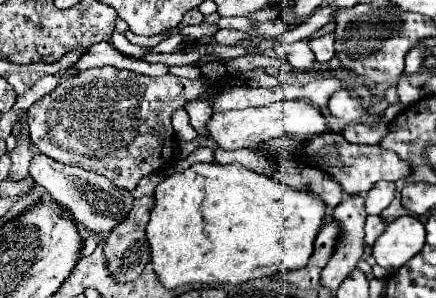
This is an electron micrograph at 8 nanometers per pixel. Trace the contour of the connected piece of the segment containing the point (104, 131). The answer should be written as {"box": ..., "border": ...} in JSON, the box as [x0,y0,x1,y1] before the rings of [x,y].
{"box":[28,65,286,191],"border":[[[106,65],[62,79],[52,93],[30,107],[28,131],[40,153],[64,165],[78,165],[86,171],[104,175],[116,187],[132,191],[142,177],[156,173],[176,157],[178,139],[170,125],[170,117],[176,109],[198,97],[212,97],[214,111],[228,111],[272,105],[286,99],[286,91],[282,87],[230,87],[224,79],[218,81],[208,77],[190,81],[170,73],[148,77]]]}

